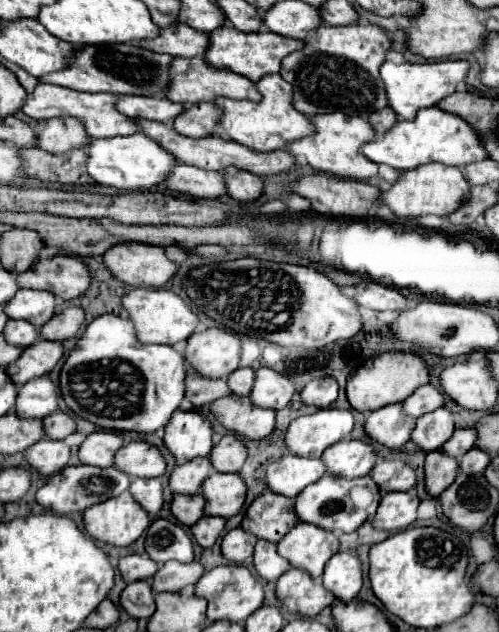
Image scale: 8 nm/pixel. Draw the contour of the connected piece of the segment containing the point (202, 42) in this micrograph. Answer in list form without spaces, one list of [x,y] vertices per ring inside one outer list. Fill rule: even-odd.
[[[176,24],[170,28],[162,28],[160,36],[154,40],[142,40],[142,48],[164,52],[182,58],[194,58],[206,54],[206,46],[210,46],[210,36],[206,32],[198,32],[186,24]]]

